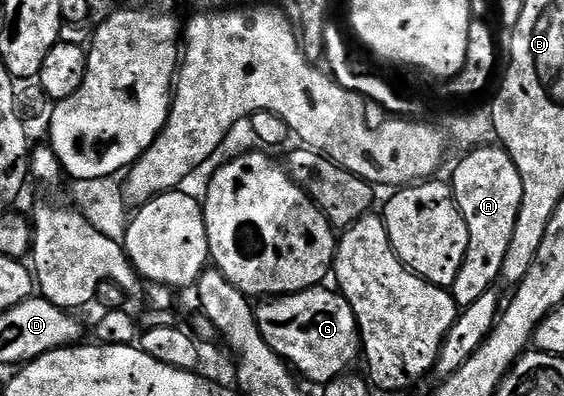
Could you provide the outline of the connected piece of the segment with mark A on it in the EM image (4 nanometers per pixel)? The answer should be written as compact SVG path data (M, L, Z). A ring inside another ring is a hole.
M483 145L468 153L449 181L455 205L469 227L465 263L461 263L461 271L449 290L451 298L460 307L474 303L481 295L485 295L485 291L496 288L502 278L505 255L509 255L509 242L513 239L513 227L519 218L521 197L524 194L516 164L501 147Z

